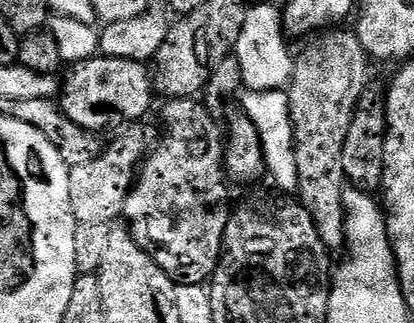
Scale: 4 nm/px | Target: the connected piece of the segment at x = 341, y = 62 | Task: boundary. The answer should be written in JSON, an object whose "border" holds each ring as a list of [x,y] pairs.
{"border":[[[336,27],[322,34],[310,44],[302,59],[297,60],[288,92],[290,95],[291,125],[295,131],[300,199],[313,215],[318,233],[326,247],[332,251],[345,246],[345,196],[348,178],[344,167],[347,139],[354,125],[354,116],[372,77],[372,58],[364,51],[357,32]]]}

